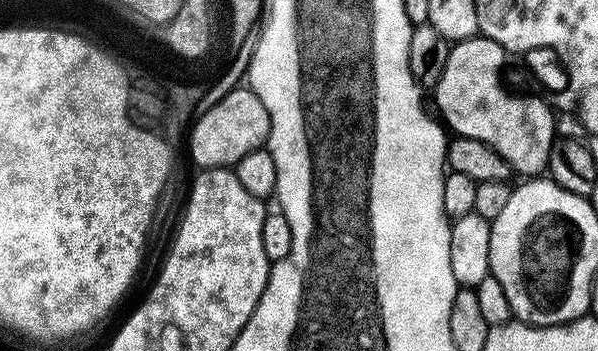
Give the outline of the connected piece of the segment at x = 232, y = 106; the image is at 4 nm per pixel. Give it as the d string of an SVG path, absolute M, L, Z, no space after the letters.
M230 88L214 107L197 115L188 134L190 158L198 168L230 168L235 162L248 156L248 152L263 149L269 137L270 113L264 108L262 101L249 88Z

